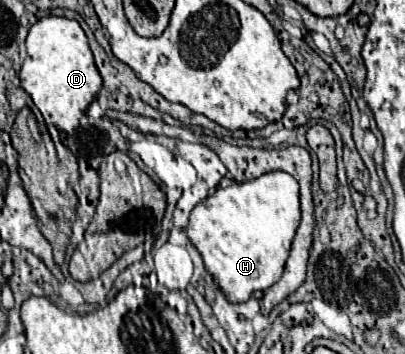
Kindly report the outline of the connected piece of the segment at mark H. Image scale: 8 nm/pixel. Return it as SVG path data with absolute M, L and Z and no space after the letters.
M271 171L257 179L245 183L233 183L229 187L217 187L213 195L197 203L191 211L187 237L201 253L205 269L213 275L215 283L223 291L229 303L243 303L255 293L269 289L281 279L285 261L289 257L291 241L299 227L301 209L299 209L299 183L285 171Z

